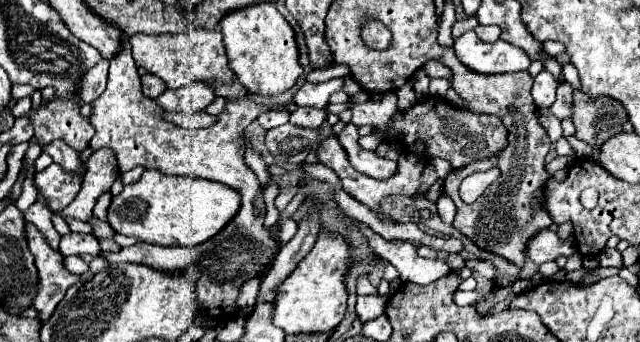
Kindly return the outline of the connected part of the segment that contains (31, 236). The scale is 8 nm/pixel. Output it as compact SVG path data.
M26 222L26 234L40 274L40 290L34 298L34 308L40 312L40 320L46 322L58 302L64 298L68 286L76 282L78 274L70 274L64 270L62 254L48 244L46 236L32 222Z

